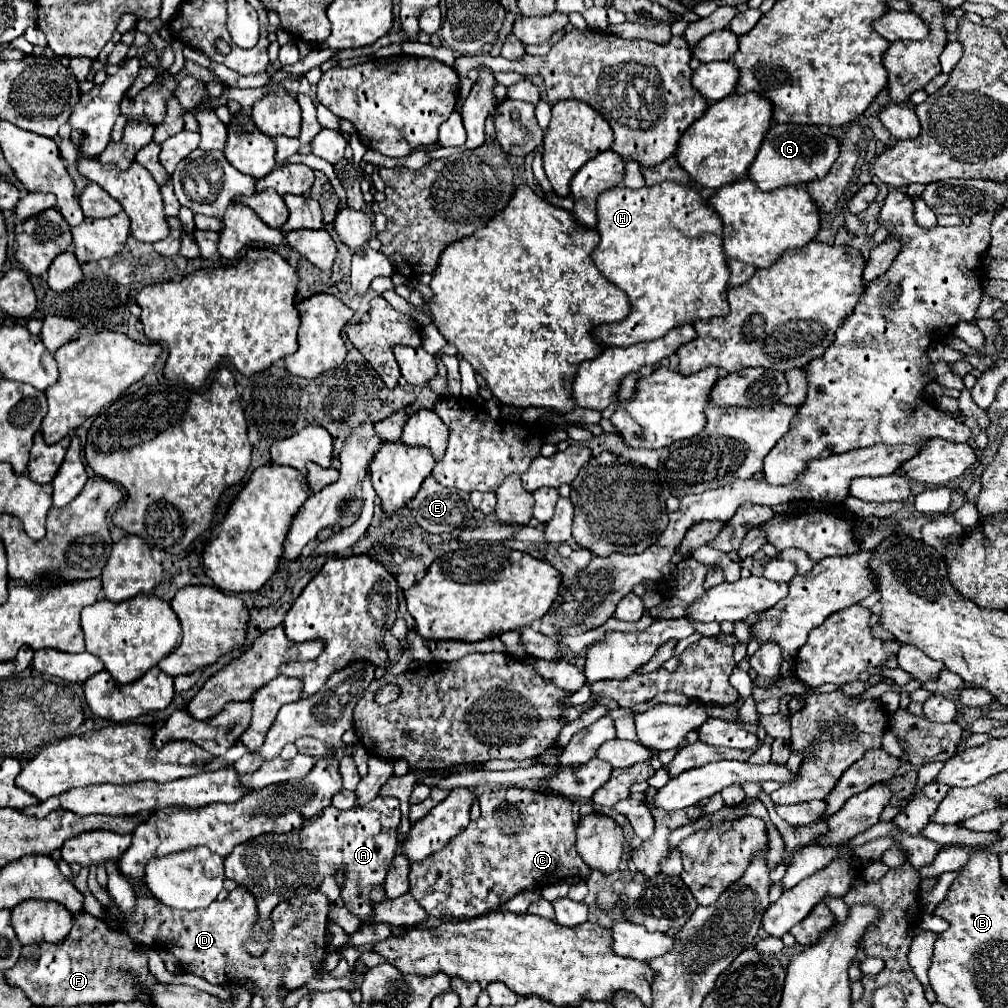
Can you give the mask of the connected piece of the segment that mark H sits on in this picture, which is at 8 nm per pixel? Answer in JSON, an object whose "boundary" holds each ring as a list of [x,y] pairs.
{"boundary":[[[663,182],[659,188],[613,188],[603,192],[597,200],[597,232],[601,242],[591,252],[591,260],[599,272],[619,286],[631,304],[631,312],[625,320],[615,324],[599,324],[591,330],[595,340],[609,346],[631,346],[665,336],[669,330],[681,324],[693,324],[703,318],[727,316],[727,256],[723,252],[723,228],[717,214],[707,208],[705,200],[695,188],[679,186],[675,182]]]}

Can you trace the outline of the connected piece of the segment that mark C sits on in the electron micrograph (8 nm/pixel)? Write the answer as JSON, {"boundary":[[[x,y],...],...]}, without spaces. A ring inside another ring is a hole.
{"boundary":[[[495,788],[491,792],[483,792],[479,796],[479,806],[481,806],[481,816],[479,820],[471,822],[455,840],[451,840],[451,844],[447,844],[447,848],[443,848],[443,852],[435,852],[435,856],[427,856],[427,860],[421,860],[419,864],[411,864],[411,872],[409,872],[409,882],[411,882],[411,896],[423,906],[423,910],[429,916],[481,916],[485,912],[497,912],[507,900],[511,900],[515,894],[529,890],[529,888],[543,888],[549,884],[555,884],[567,876],[581,876],[583,880],[589,878],[591,868],[581,860],[581,856],[575,850],[575,822],[571,816],[571,800],[567,800],[565,796],[539,796],[537,792],[531,792],[529,788],[519,790],[519,788]]]}

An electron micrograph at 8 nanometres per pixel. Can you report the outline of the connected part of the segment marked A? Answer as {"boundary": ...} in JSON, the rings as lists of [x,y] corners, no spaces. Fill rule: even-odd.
{"boundary":[[[375,798],[373,802],[351,810],[337,810],[335,806],[327,806],[317,814],[317,818],[305,820],[295,832],[257,836],[255,840],[247,840],[239,844],[239,848],[233,848],[231,856],[225,858],[225,876],[237,884],[243,884],[255,896],[259,910],[259,922],[255,924],[251,932],[253,938],[247,940],[245,950],[253,956],[259,956],[269,948],[271,910],[283,902],[285,896],[291,896],[291,890],[293,896],[311,894],[325,876],[335,876],[337,870],[343,870],[347,876],[341,890],[347,910],[357,918],[367,920],[367,916],[371,916],[369,892],[373,886],[385,882],[385,872],[389,870],[389,864],[395,858],[395,850],[399,846],[399,822],[399,800]]]}

